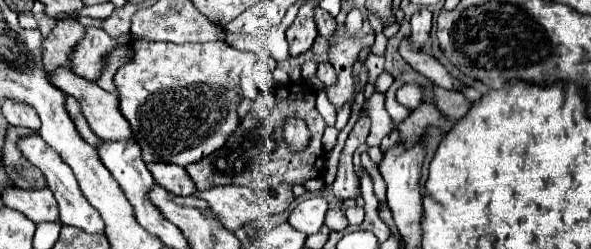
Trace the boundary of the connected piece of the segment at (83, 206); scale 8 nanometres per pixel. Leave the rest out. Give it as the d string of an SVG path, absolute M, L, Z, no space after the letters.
M30 135L30 137L22 137L22 141L18 141L18 147L22 151L22 155L32 163L36 165L46 181L48 181L48 189L54 193L56 201L58 201L58 207L60 207L60 221L64 225L72 225L72 227L80 227L88 233L102 233L102 219L98 215L98 211L86 201L86 197L82 195L78 183L76 183L76 177L74 173L70 171L70 167L66 167L66 163L62 163L62 159L58 157L56 151L52 151L38 135Z

